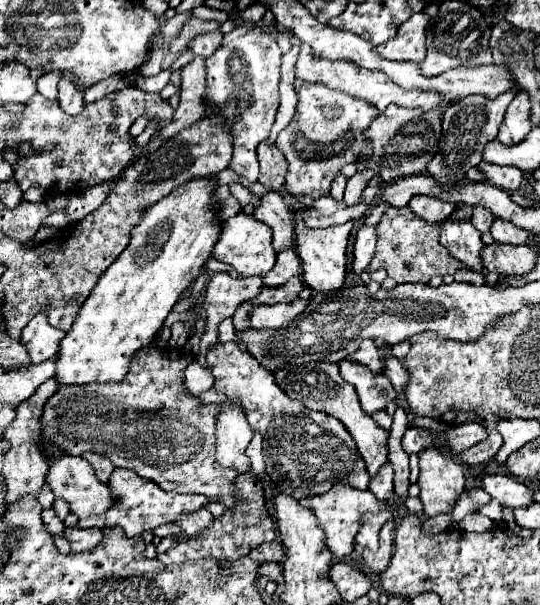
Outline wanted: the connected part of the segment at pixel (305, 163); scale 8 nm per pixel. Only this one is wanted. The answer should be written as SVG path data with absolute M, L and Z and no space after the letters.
M304 84L298 88L298 108L292 122L278 134L276 146L288 160L286 190L294 196L306 194L310 198L328 196L334 176L360 154L368 156L370 146L364 142L364 130L376 118L376 108L360 98L328 90L320 84Z

